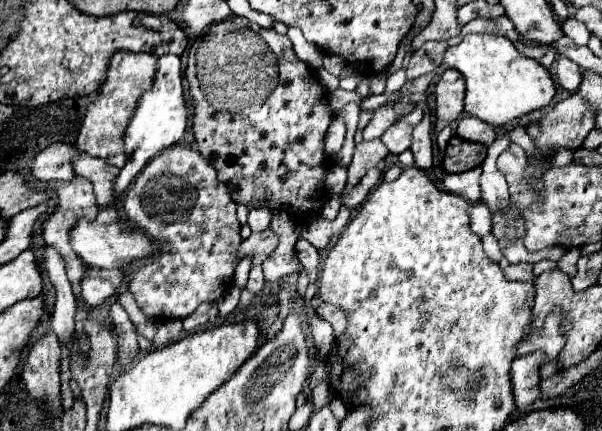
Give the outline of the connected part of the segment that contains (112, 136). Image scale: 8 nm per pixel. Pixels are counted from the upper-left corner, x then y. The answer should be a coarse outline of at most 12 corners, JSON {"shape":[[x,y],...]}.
{"shape":[[118,50],[82,118],[78,150],[124,166],[120,138],[154,54]]}

